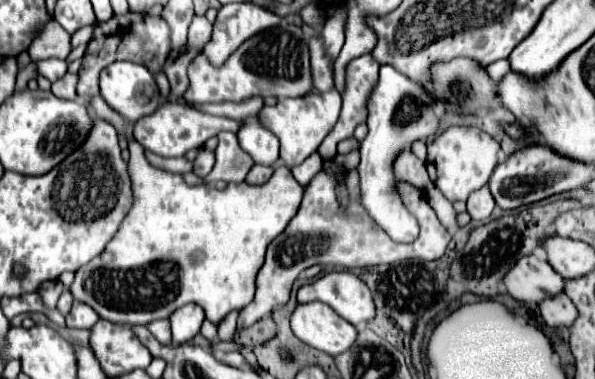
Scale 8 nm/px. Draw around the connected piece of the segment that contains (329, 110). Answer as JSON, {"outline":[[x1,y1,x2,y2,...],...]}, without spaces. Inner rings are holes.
{"outline":[[334,87,328,93,322,93,320,99,310,99,308,115,304,113,304,99,298,99,294,103,292,103,292,99,282,99,276,105,264,105,260,109,260,113,256,115,258,121,268,131,272,131,278,137,278,141,280,141,280,159,288,167,300,165,306,157,310,157,314,151,318,151,322,139,332,131,332,125,338,119,338,113,340,113,340,93],[294,103,296,103,296,107,294,107]]}

